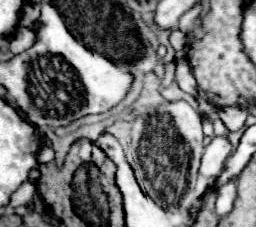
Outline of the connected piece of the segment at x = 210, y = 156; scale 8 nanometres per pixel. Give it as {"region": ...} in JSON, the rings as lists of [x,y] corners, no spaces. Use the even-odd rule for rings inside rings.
{"region":[[[214,137],[210,141],[210,145],[206,145],[204,149],[204,157],[202,157],[202,165],[200,165],[200,175],[208,177],[210,181],[216,179],[222,169],[224,169],[224,161],[230,157],[234,145],[230,143],[228,137]]]}

